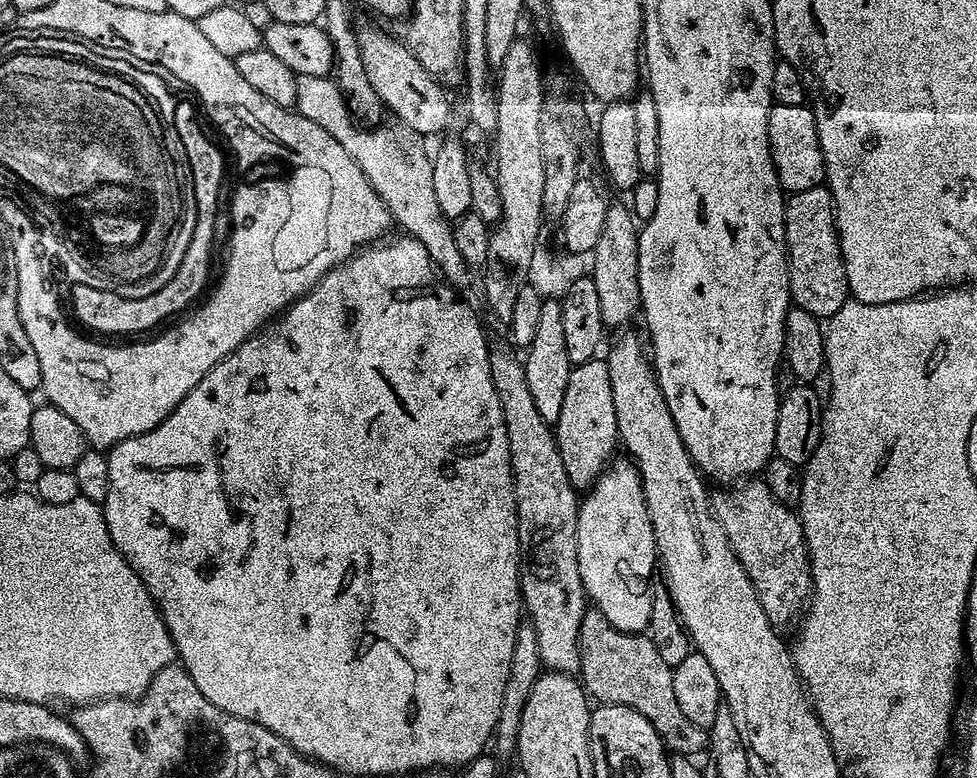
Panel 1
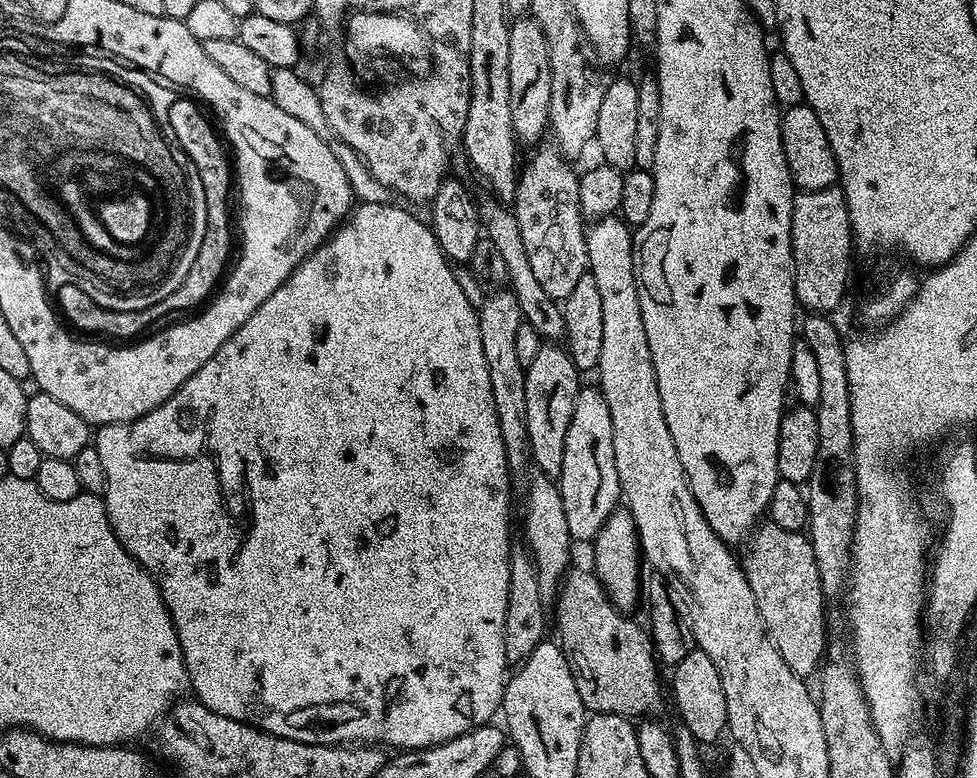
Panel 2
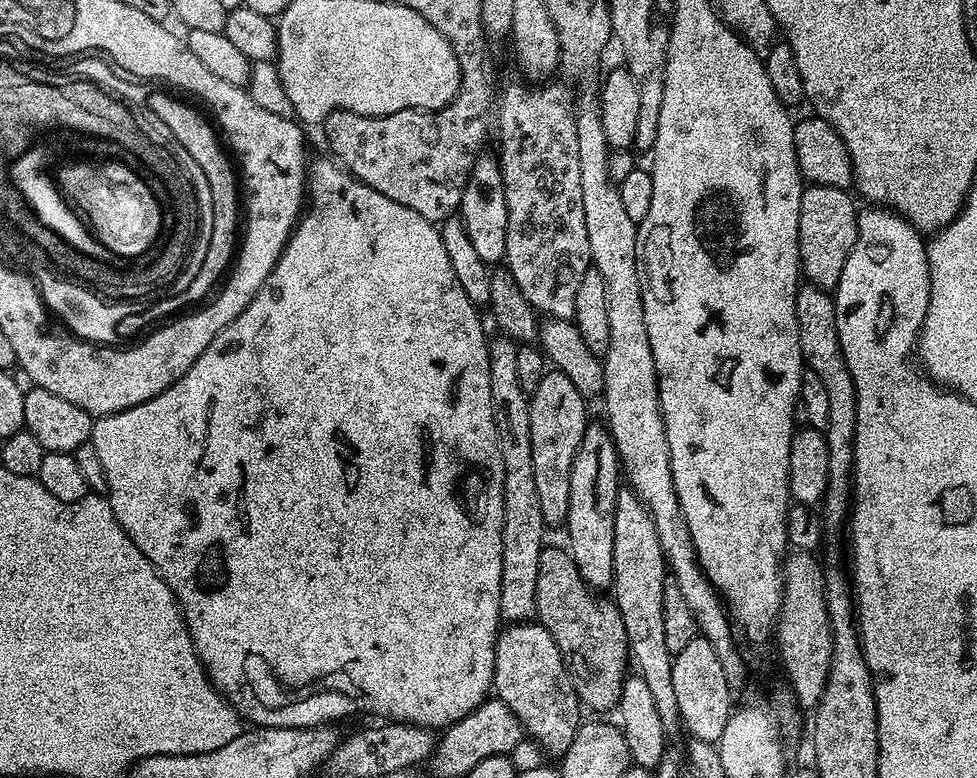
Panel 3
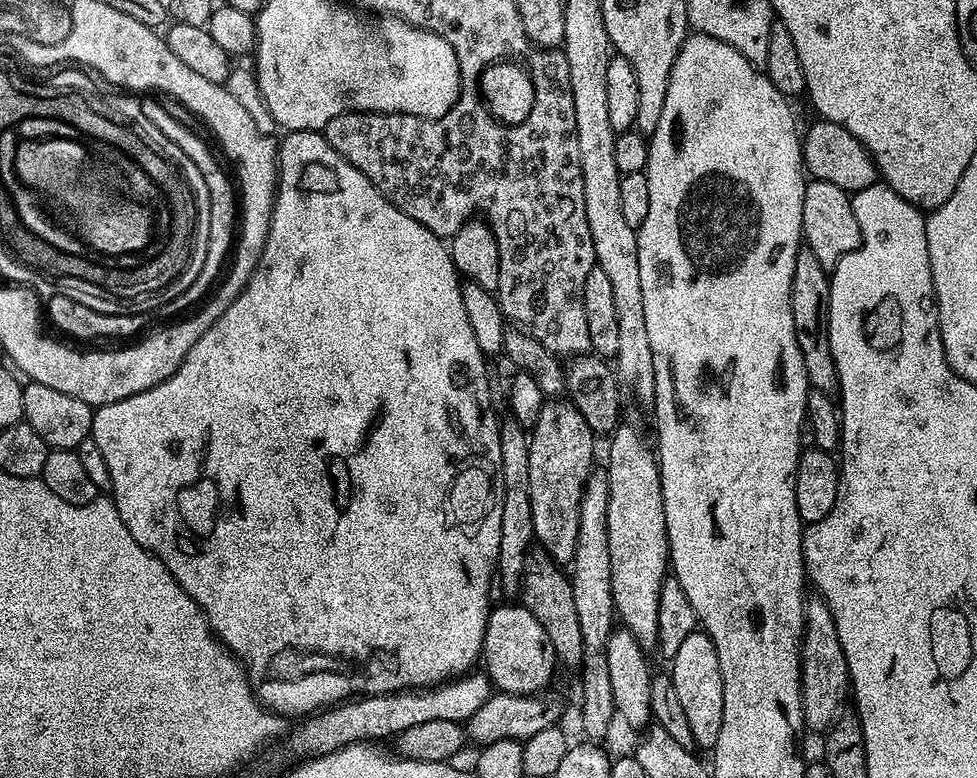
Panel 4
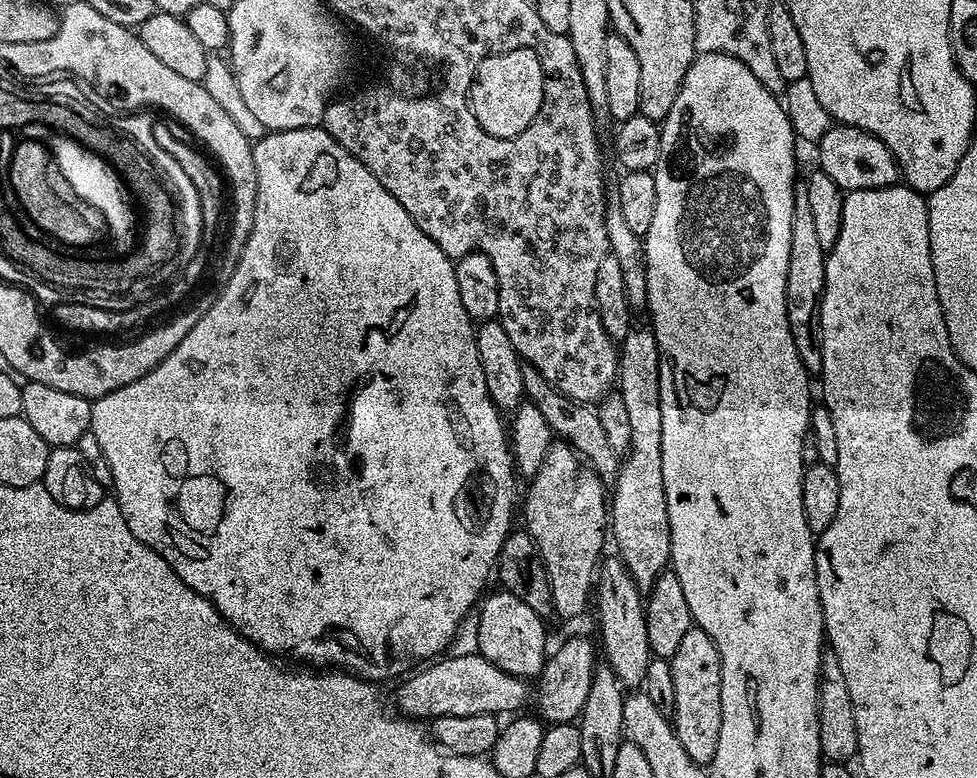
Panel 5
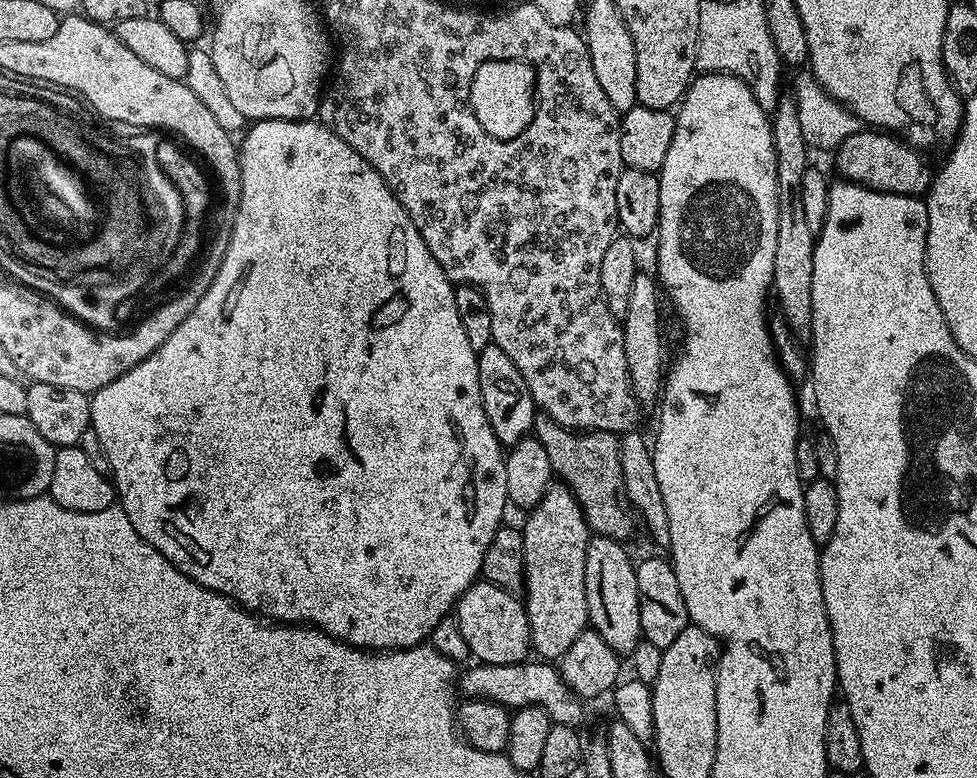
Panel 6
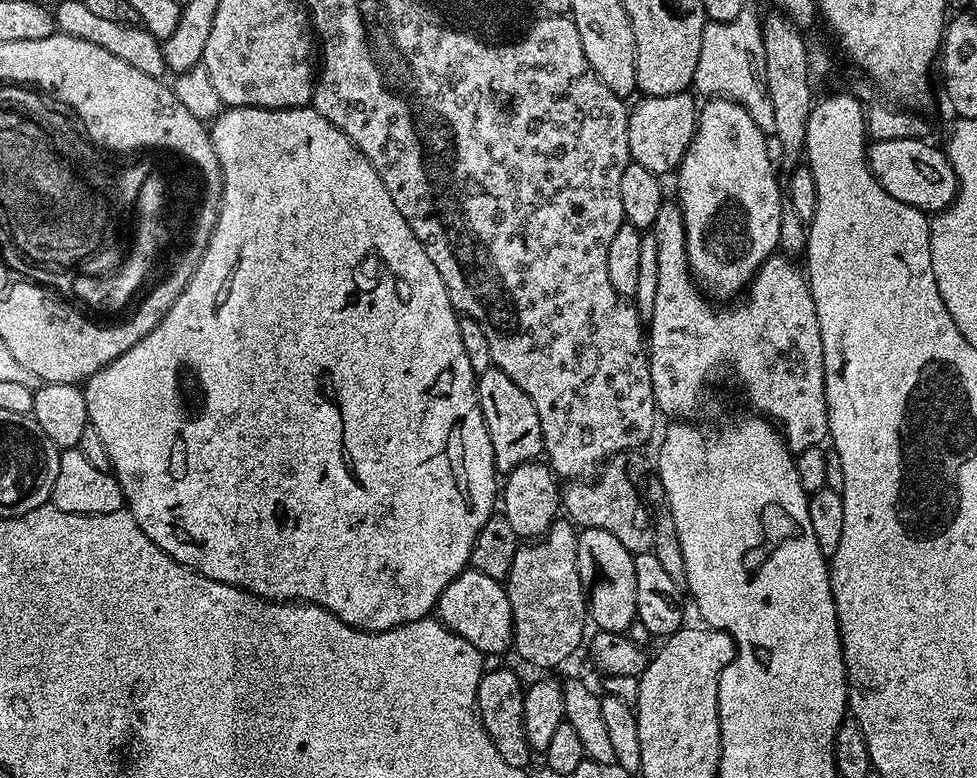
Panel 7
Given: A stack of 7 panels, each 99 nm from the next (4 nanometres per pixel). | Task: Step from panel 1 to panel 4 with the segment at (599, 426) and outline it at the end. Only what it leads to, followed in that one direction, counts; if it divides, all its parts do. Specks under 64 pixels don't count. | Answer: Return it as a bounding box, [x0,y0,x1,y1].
[570,470,618,741]

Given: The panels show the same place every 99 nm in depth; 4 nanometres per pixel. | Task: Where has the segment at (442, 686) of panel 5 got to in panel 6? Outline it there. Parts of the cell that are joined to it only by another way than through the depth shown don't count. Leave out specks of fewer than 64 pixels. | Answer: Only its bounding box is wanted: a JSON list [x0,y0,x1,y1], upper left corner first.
[458,658,586,729]

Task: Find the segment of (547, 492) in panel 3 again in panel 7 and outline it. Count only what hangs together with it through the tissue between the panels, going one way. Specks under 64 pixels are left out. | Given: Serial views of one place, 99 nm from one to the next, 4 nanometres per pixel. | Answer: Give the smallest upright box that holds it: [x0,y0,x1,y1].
[506,518,589,668]

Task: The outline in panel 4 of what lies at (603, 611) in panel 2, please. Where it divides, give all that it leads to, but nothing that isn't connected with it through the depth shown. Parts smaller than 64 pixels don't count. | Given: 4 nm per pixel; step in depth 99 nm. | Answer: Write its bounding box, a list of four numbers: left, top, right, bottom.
[518,546,584,670]

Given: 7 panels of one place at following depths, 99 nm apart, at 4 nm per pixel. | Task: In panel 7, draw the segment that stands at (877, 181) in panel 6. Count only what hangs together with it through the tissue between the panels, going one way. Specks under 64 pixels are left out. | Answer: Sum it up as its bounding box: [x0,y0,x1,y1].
[866,138,956,214]

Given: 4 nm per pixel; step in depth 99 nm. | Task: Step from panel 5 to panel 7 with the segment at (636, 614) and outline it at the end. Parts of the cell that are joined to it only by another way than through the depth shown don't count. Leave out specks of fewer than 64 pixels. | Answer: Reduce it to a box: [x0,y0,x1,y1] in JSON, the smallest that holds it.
[578,528,636,633]

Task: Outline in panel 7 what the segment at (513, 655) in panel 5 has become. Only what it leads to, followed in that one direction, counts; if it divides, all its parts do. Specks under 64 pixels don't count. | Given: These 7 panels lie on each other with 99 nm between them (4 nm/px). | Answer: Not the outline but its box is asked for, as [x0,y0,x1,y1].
[438,567,514,658]

